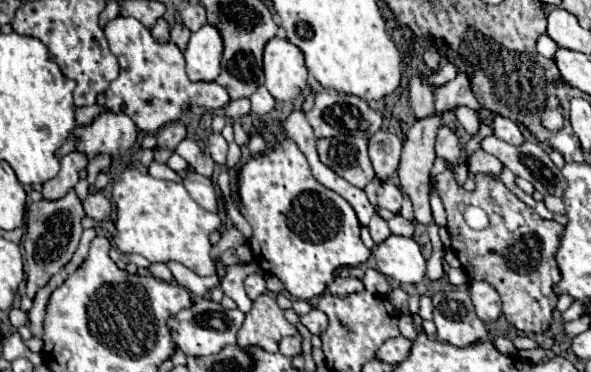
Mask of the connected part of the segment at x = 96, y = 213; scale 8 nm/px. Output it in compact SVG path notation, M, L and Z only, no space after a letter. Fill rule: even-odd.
M94 192L94 194L88 194L88 198L84 200L84 212L86 216L102 222L110 218L112 206L110 206L110 200L102 192Z

